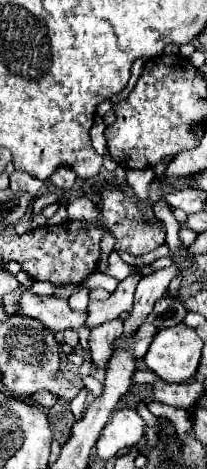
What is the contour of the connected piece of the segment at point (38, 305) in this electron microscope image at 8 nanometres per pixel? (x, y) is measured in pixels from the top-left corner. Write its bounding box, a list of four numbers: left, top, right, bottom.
[17,287,89,347]

